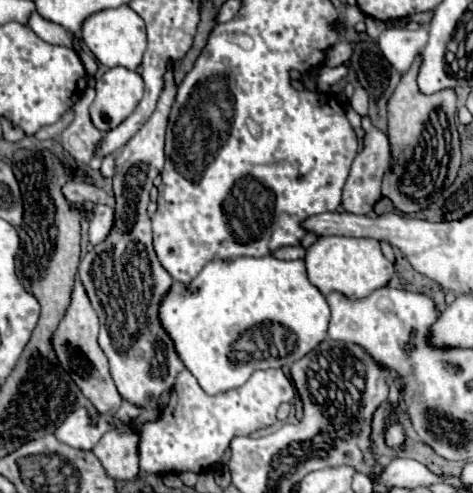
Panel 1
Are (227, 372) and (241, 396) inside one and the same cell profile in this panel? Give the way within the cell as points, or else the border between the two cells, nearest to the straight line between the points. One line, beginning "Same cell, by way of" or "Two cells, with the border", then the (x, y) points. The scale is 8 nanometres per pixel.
Two cells, with the border (188, 368), (198, 380), (200, 387), (208, 395), (217, 395), (218, 393), (225, 393), (230, 389), (241, 387), (252, 376), (254, 371), (271, 368)

